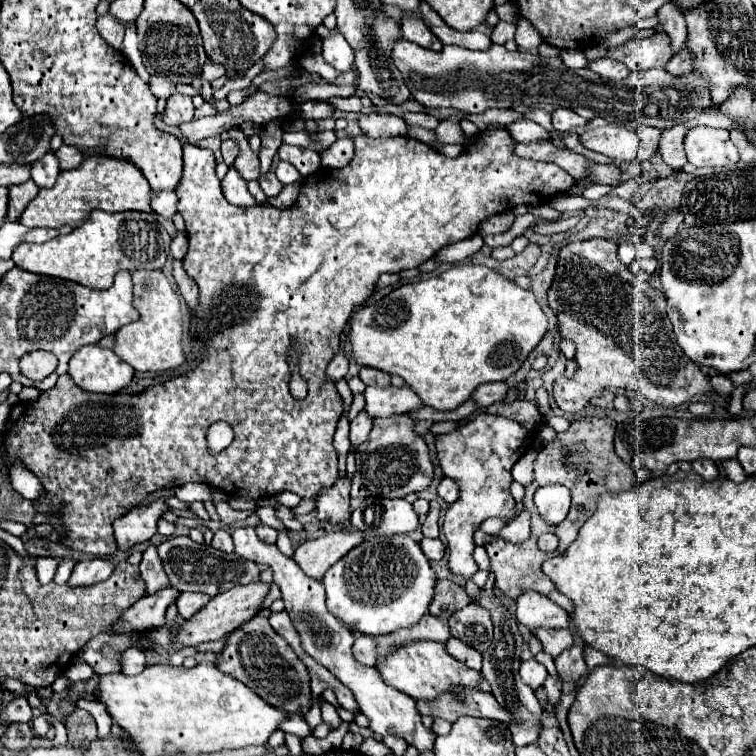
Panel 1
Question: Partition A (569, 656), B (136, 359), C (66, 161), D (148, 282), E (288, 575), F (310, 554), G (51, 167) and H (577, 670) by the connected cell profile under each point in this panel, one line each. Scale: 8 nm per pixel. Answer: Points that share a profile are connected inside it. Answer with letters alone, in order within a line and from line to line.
A H
B D
C
E
F
G

